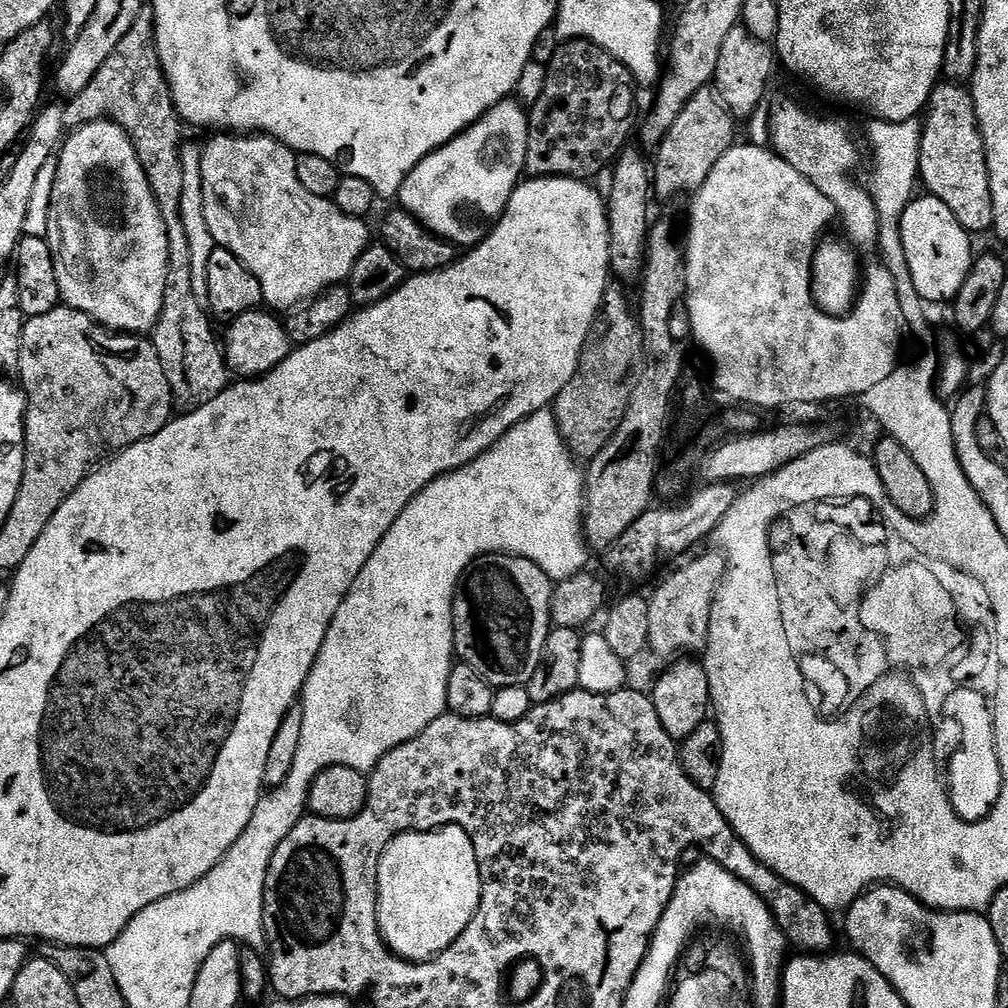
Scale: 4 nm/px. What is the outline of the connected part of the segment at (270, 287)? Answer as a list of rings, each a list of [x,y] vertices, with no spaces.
[[[216,134],[213,136],[216,137],[208,145],[205,143],[200,150],[202,154],[202,198],[206,206],[206,226],[210,226],[210,234],[216,239],[217,245],[230,250],[230,254],[234,254],[240,259],[248,267],[250,274],[254,274],[254,278],[258,278],[258,282],[262,286],[264,304],[277,313],[284,311],[287,313],[289,310],[301,307],[307,301],[316,299],[328,289],[343,285],[354,270],[354,262],[358,262],[358,258],[368,249],[370,237],[368,237],[368,228],[364,225],[365,221],[359,216],[350,216],[342,210],[338,210],[338,206],[333,204],[327,196],[310,194],[310,190],[306,190],[306,186],[302,186],[302,182],[298,182],[297,153],[282,142],[275,140],[273,136],[263,134]]]

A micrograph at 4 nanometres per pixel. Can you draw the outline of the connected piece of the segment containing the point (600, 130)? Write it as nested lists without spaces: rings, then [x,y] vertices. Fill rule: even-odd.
[[[569,40],[561,43],[546,67],[548,73],[546,74],[546,87],[542,90],[542,98],[538,98],[528,112],[528,149],[526,150],[524,171],[532,178],[537,176],[565,176],[571,180],[591,181],[593,179],[591,176],[598,175],[604,167],[607,169],[629,143],[628,135],[632,132],[632,107],[636,104],[636,92],[634,90],[636,88],[632,74],[628,72],[627,66],[622,62],[618,62],[606,50],[602,50],[596,44],[591,44],[589,40]]]

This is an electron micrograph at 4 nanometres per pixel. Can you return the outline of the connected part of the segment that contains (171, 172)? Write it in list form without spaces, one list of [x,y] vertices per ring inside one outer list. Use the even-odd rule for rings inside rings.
[[[146,6],[138,14],[134,26],[130,26],[126,38],[118,42],[114,54],[106,58],[102,70],[94,74],[90,86],[64,104],[65,129],[75,130],[95,120],[113,120],[120,125],[120,129],[130,138],[138,154],[138,162],[142,162],[142,170],[146,170],[146,178],[156,196],[162,222],[166,226],[168,269],[162,314],[150,339],[158,350],[162,370],[166,370],[175,407],[180,410],[200,408],[206,402],[218,398],[218,394],[228,387],[230,369],[224,358],[221,341],[212,333],[213,321],[205,305],[194,294],[194,282],[190,282],[190,241],[186,239],[186,226],[182,226],[180,217],[182,121],[176,113],[172,91],[158,54],[156,15],[152,13],[151,7]]]

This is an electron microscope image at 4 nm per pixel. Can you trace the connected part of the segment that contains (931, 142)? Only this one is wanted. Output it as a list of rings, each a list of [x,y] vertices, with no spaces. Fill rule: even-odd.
[[[941,82],[932,91],[928,100],[926,115],[923,117],[924,133],[921,135],[921,156],[919,179],[928,188],[927,195],[936,196],[946,204],[958,218],[958,222],[970,234],[988,232],[994,218],[994,202],[990,198],[990,174],[986,166],[986,154],[978,118],[974,110],[972,93],[967,87],[956,82]]]

